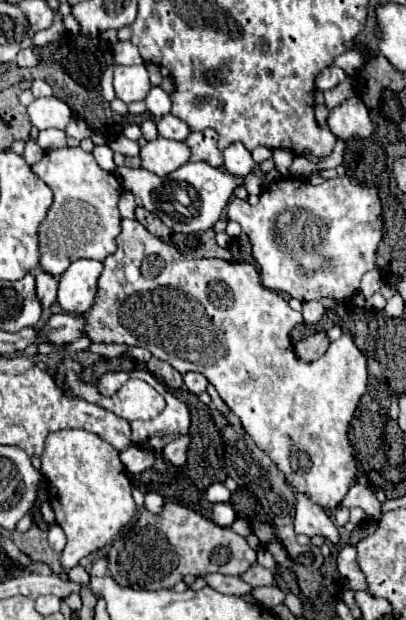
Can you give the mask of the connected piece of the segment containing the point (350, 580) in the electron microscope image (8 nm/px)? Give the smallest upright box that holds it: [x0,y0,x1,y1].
[338,545,368,591]

